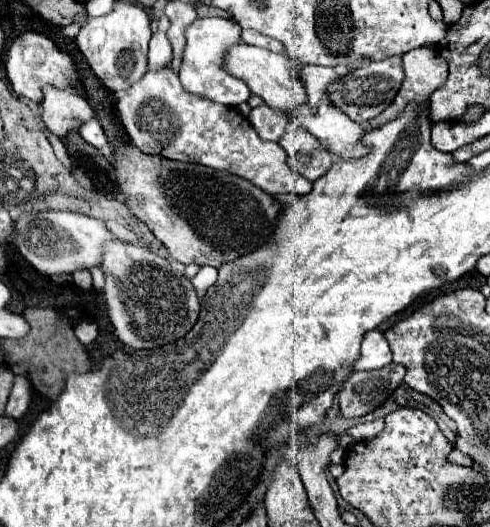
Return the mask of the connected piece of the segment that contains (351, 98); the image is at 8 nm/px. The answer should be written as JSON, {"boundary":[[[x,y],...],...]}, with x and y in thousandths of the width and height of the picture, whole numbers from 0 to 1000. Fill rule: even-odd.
{"boundary":[[[794,106],[790,114],[753,118],[753,121],[737,125],[733,133],[720,133],[708,144],[680,156],[671,163],[671,186],[716,228],[741,235],[753,224],[778,216],[802,194],[802,182],[814,175],[818,156],[822,156],[822,114],[818,114],[818,106]]]}

